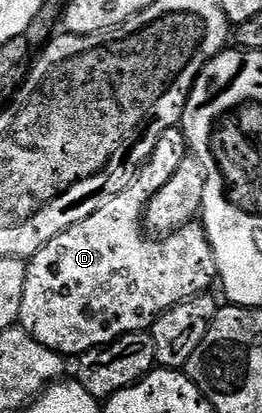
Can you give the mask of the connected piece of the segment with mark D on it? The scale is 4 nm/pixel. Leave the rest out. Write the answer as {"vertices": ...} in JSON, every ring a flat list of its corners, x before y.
{"vertices":[[182,127,165,130,151,159,143,165,130,186,121,190,121,194,109,198,109,202,105,202,101,210,89,214,89,218,57,234,57,238,50,240,37,255,30,257,25,274,25,295,21,297,19,324,30,336,37,338,41,346,67,358,78,358,91,348,99,348,125,334,150,329,163,312,177,306,182,300,204,295,210,289,207,287,216,283,219,275,217,262,202,223,187,223,170,236,162,238,148,235,143,223,147,204,157,194,157,190,161,190,161,186,165,186,165,182,177,174,177,166,181,166,188,154,189,145,183,136]]}

